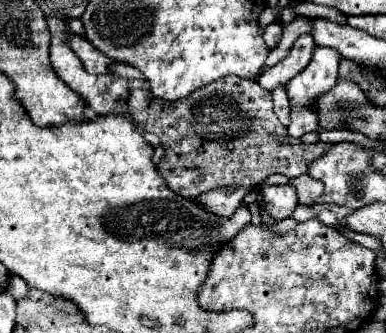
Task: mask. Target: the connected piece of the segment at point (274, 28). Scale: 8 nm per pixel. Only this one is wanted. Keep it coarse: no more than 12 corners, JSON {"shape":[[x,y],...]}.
{"shape":[[270,23],[264,29],[264,41],[274,49],[282,35],[280,23]]}

